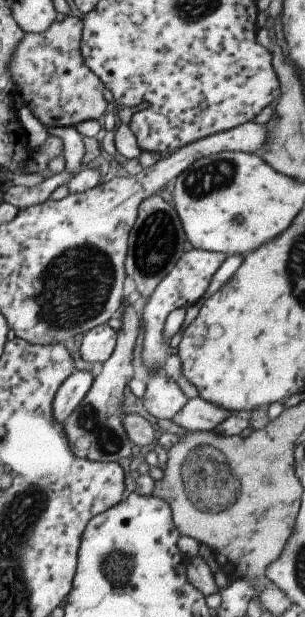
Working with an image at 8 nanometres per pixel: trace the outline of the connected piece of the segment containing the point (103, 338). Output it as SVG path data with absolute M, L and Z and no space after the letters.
M107 323L87 332L81 344L80 354L84 361L103 365L115 351L118 342L118 332L115 332Z

